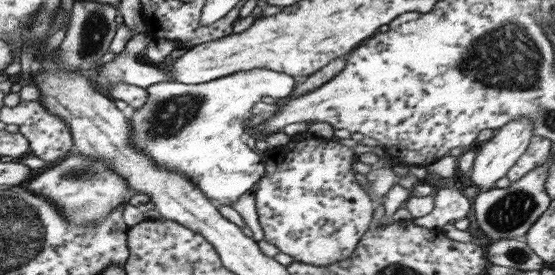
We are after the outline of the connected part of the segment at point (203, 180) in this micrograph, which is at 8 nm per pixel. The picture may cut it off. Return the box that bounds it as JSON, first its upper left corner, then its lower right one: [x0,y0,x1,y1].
[128,68,295,206]

